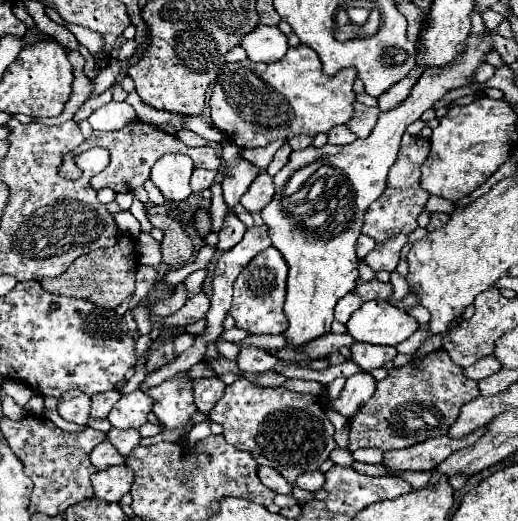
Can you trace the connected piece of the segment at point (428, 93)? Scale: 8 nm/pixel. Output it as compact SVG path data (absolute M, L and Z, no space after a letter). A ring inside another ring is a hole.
M486 31L484 39L478 41L474 37L468 37L464 51L464 59L452 67L452 71L424 71L420 79L414 83L410 95L406 101L402 101L398 107L390 111L382 111L378 117L376 127L366 139L356 139L352 145L336 147L336 145L324 145L320 149L308 147L302 151L292 151L290 161L280 169L280 173L274 175L276 195L272 201L260 211L266 227L270 229L272 245L282 253L286 259L290 273L288 273L288 287L286 287L286 303L284 303L284 315L288 321L286 331L282 333L286 339L286 347L298 349L326 333L330 333L330 325L334 321L334 307L336 303L350 293L356 287L358 279L358 257L354 251L356 239L362 233L364 225L364 213L368 207L382 195L386 187L386 175L390 165L396 159L400 139L406 131L406 127L422 117L426 109L430 109L446 91L458 89L472 81L474 69L484 61L484 55L492 51L490 47L490 31ZM322 161L324 165L332 165L338 169L342 177L342 205L326 203L326 209L322 211L306 211L302 215L292 215L286 209L282 209L282 189L294 175L294 171Z

